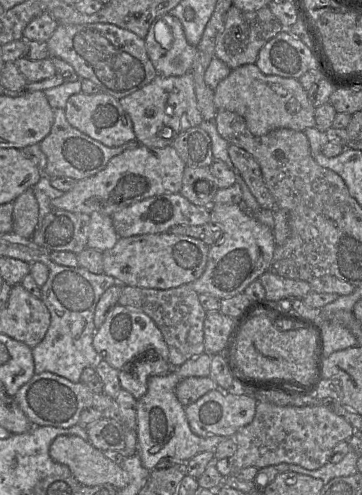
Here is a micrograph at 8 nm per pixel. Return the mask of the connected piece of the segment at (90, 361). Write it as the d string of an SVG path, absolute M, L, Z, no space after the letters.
M47 259L47 264L43 260L35 260L45 264L48 269L48 278L40 288L41 300L50 312L50 325L43 340L32 348L35 373L51 372L68 379L73 383L80 382L81 373L85 368L94 367L102 360L101 356L93 347L93 337L96 331L94 325L94 313L97 303L103 293L111 286L119 283L114 277L102 274L94 274L82 267L68 267L58 265Z

